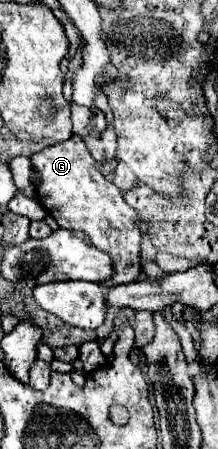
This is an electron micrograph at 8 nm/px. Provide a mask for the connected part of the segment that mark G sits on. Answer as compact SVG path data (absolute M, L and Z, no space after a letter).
M73 134L69 140L63 140L55 146L45 148L43 152L33 154L31 164L41 174L37 198L45 206L45 210L57 220L61 228L85 232L95 248L107 252L115 262L115 274L111 280L105 280L103 286L113 288L139 280L139 276L143 274L139 256L143 232L139 228L139 216L129 204L125 204L121 190L97 170L95 160L89 154L81 136Z

